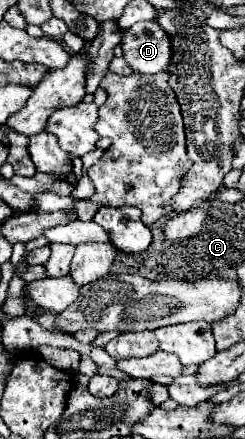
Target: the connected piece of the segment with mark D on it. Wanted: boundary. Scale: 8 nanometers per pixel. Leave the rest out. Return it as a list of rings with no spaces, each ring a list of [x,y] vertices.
[[[156,20],[138,22],[132,28],[128,28],[122,36],[122,52],[124,52],[124,60],[128,62],[128,66],[138,74],[156,74],[156,72],[168,70],[170,56],[172,56],[168,34],[156,24]]]

